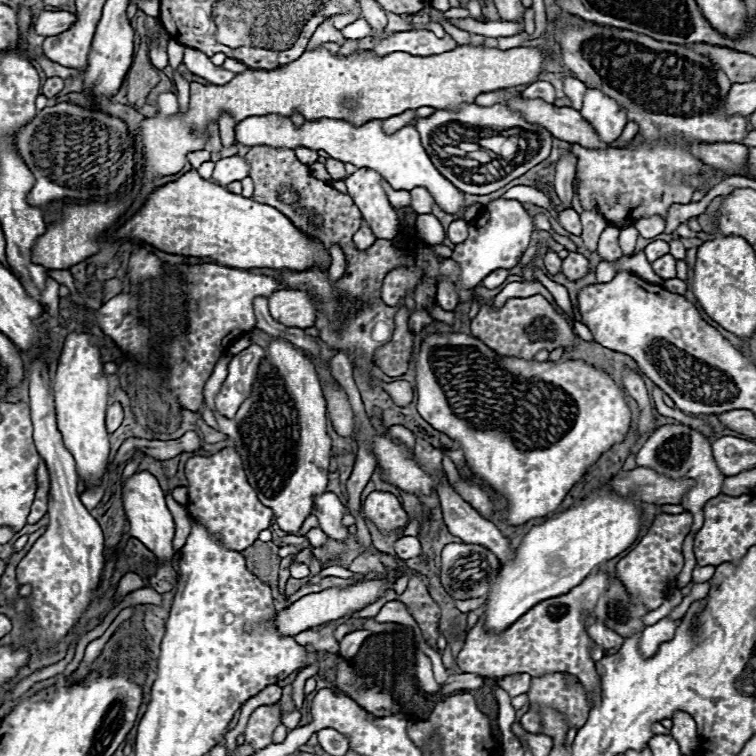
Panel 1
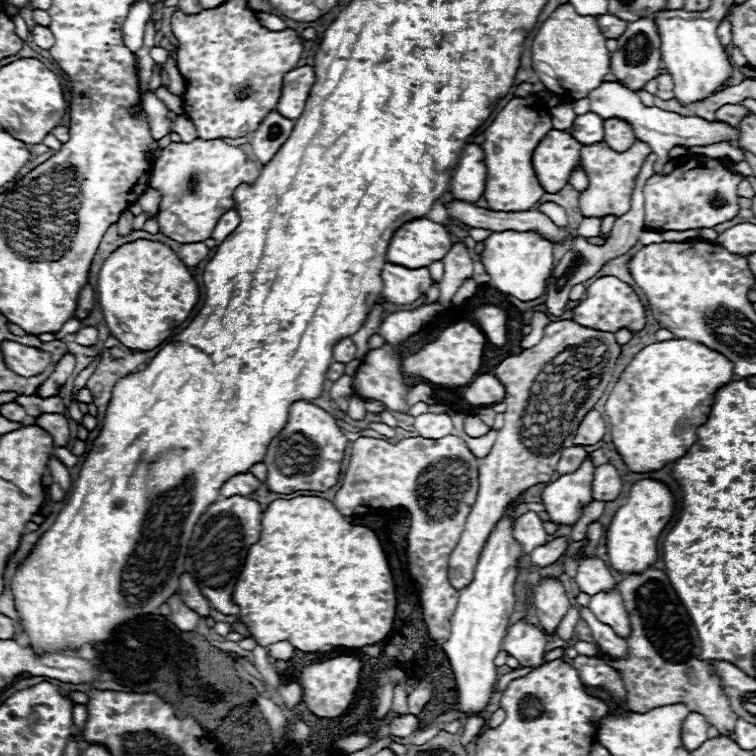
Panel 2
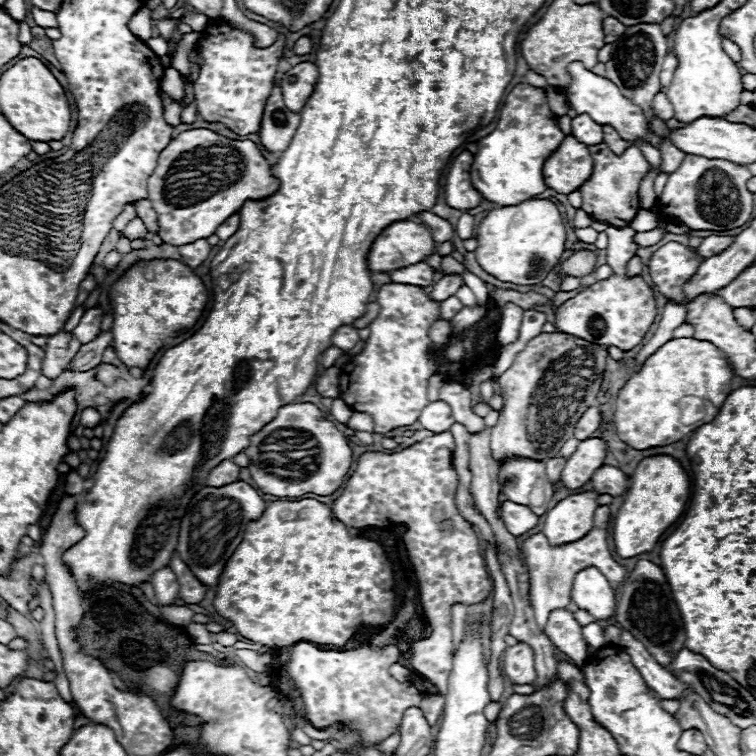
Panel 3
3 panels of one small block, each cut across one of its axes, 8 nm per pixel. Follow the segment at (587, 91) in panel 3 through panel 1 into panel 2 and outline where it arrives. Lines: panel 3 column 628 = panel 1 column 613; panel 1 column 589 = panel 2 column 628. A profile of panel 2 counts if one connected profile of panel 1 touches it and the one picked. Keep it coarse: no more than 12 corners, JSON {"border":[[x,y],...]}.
{"border":[[620,82],[588,94],[590,112],[624,118],[658,156],[678,144],[738,140],[724,122],[648,108]]}

